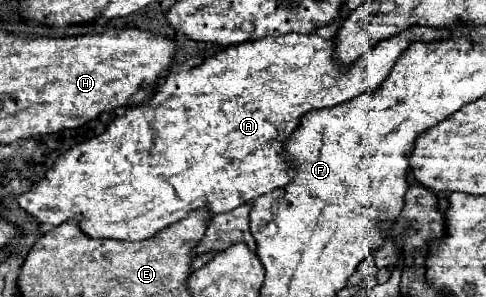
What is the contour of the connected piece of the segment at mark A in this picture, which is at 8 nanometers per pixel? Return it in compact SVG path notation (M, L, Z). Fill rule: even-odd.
M423 26L403 30L379 42L349 70L333 62L335 38L323 40L317 34L291 32L225 48L187 72L169 74L148 101L149 110L128 107L125 116L115 117L101 136L89 138L61 154L45 172L43 180L17 196L17 204L41 224L59 226L61 222L77 220L89 238L113 240L153 238L163 228L183 220L189 212L203 208L203 204L211 214L229 212L291 182L289 164L283 160L283 144L299 126L305 112L337 106L375 90L413 40L437 40L441 36L449 36L449 32Z

